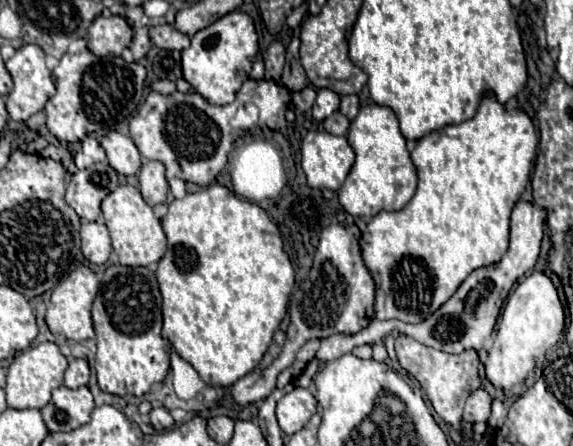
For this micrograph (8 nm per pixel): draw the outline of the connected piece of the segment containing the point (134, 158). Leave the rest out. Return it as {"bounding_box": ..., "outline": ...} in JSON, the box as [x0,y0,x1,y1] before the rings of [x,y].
{"bounding_box":[101,132,141,176],"outline":[[[107,132],[101,138],[101,146],[107,152],[109,164],[123,176],[139,174],[141,168],[141,154],[135,146],[135,142],[129,136],[123,136],[119,132]]]}

